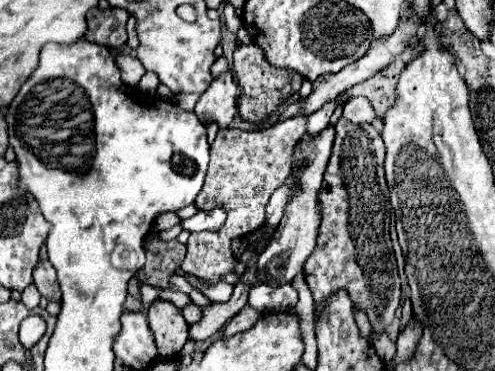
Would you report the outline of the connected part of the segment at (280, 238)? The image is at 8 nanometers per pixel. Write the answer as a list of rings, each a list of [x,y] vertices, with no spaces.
[[[328,125],[318,135],[306,133],[300,139],[300,143],[296,145],[296,149],[292,153],[292,177],[294,177],[296,187],[292,191],[292,197],[290,197],[288,207],[284,211],[284,217],[282,217],[278,229],[274,231],[274,237],[270,239],[264,253],[258,257],[258,281],[268,283],[272,287],[292,281],[294,275],[298,275],[302,271],[306,259],[314,251],[318,227],[322,221],[318,193],[322,187],[322,175],[324,175],[324,169],[326,169],[326,163],[330,157],[332,141],[334,141],[334,127]]]

